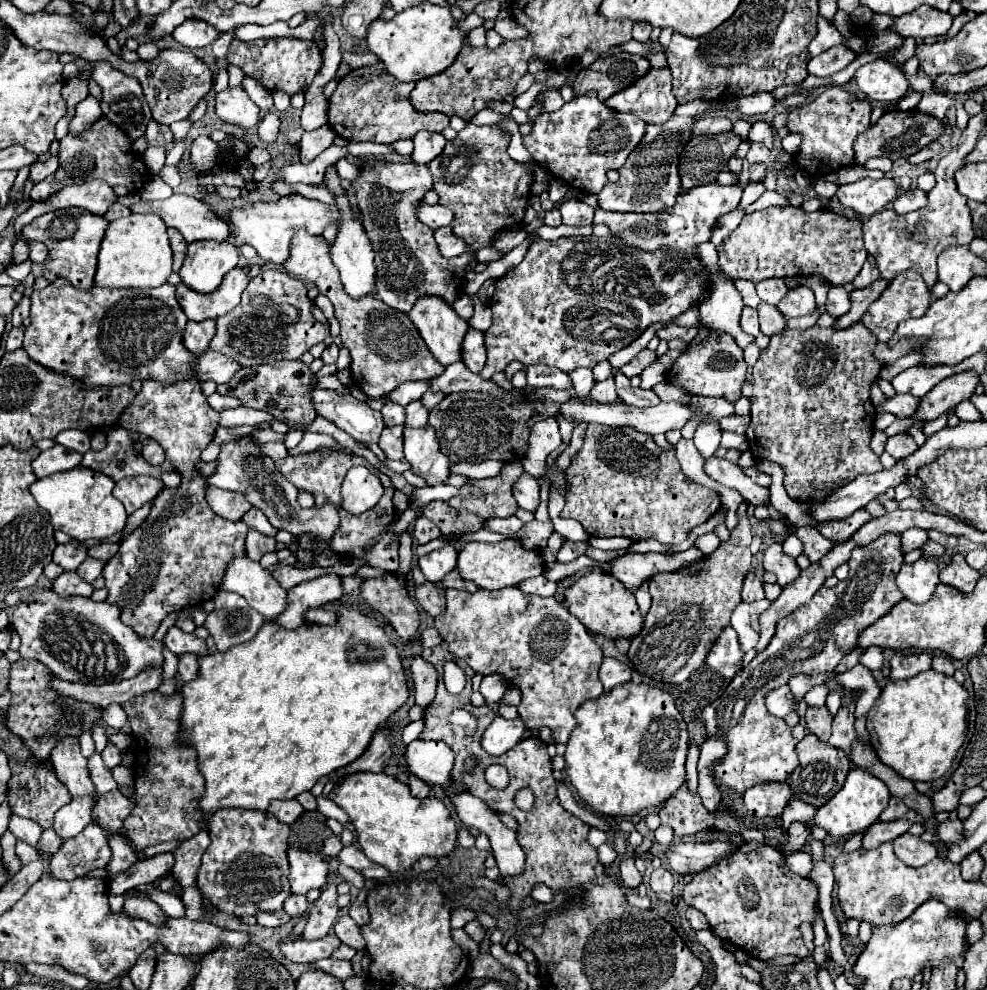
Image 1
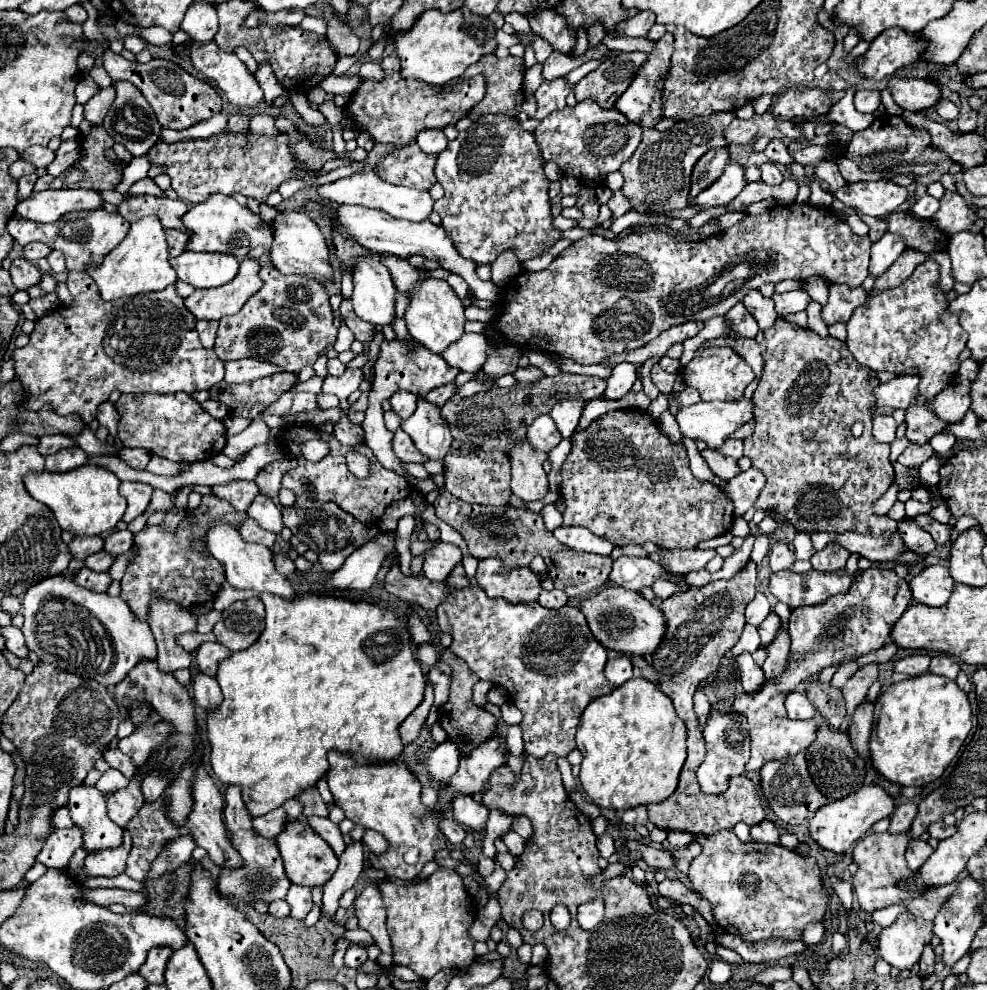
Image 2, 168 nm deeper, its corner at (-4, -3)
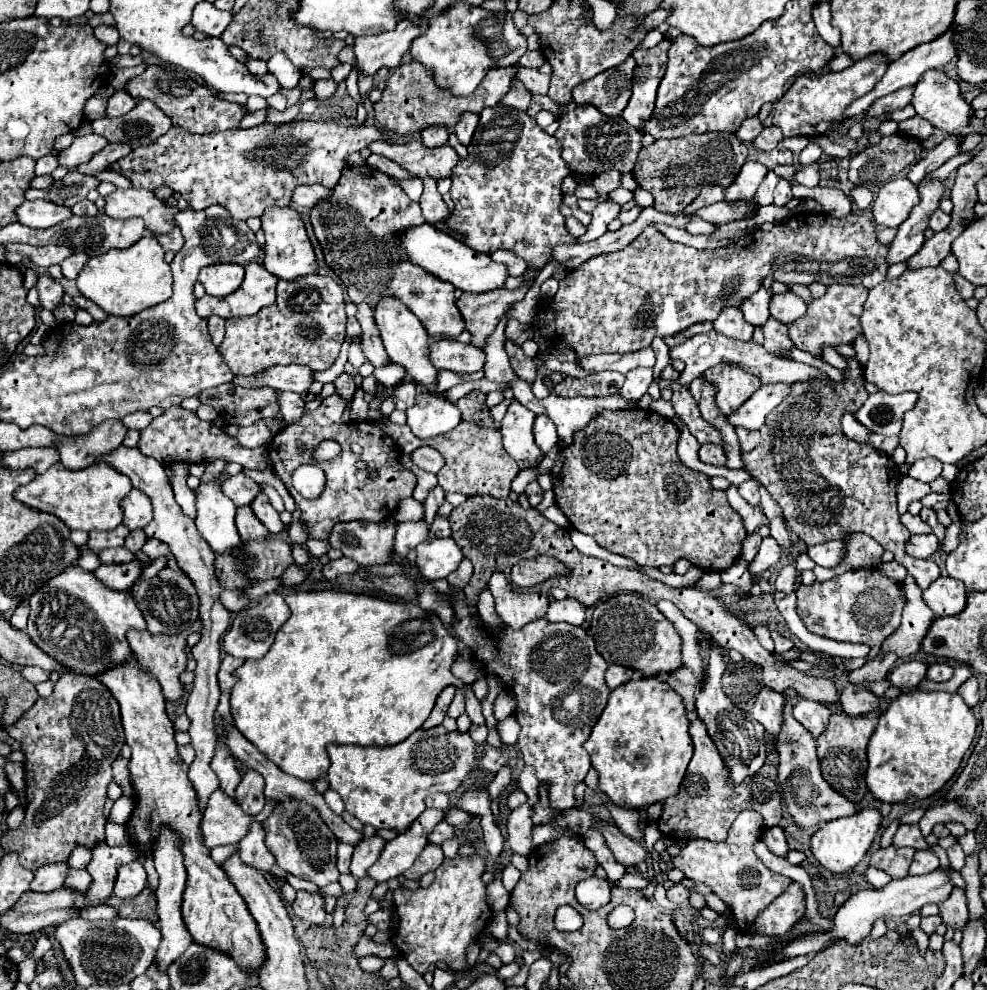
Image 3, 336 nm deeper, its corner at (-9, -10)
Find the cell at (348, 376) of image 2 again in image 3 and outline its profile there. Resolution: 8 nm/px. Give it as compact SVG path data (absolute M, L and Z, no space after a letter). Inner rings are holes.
M332 394L322 400L322 406L314 412L306 412L294 426L284 426L270 442L268 456L272 462L274 472L280 476L280 480L286 484L288 492L294 496L298 508L302 510L302 520L308 526L311 539L326 540L330 536L330 530L338 522L350 522L350 520L368 520L368 522L382 522L388 516L394 516L398 502L412 496L412 490L416 486L416 476L400 464L400 452L390 442L390 436L374 422L362 420L360 422L344 422L346 404L338 394ZM324 440L334 440L342 446L342 452L338 458L324 462L326 472L326 488L324 492L314 498L306 500L298 496L294 486L290 484L292 472L299 465L306 464L306 460L314 460L312 452L316 444ZM350 442L357 443L362 447L360 456L356 456L350 450ZM298 444L304 444L304 454L298 454ZM356 458L361 458L368 465L368 470L362 472L356 468ZM370 472L376 472L376 478L370 478Z

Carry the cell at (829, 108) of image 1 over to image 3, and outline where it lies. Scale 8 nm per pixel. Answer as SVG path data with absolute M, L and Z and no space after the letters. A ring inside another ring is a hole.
M908 86L908 88L902 88L902 90L898 90L898 92L892 92L892 94L880 98L878 102L874 102L874 106L872 106L870 112L866 114L866 118L870 118L870 116L880 116L880 114L884 114L884 112L894 112L894 110L900 110L900 108L908 106L912 94L914 94L914 86Z

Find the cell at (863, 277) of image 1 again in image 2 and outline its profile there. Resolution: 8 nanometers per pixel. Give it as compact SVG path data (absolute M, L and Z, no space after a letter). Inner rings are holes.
M885 233L877 243L871 247L871 263L869 263L869 275L881 277L905 251L905 243L899 235Z

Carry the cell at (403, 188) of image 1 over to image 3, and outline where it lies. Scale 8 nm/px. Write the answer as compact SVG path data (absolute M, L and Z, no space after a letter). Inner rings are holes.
M412 140L406 144L386 144L386 142L374 142L370 146L372 152L384 154L386 158L394 160L396 164L404 166L414 176L432 176L432 178L448 178L452 174L452 168L458 164L456 150L446 144L438 148L426 148L420 140Z

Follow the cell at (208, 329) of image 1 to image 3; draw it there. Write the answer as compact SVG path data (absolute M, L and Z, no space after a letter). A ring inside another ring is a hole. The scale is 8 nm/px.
M210 316L208 318L208 332L212 336L212 342L216 346L220 346L220 342L224 338L224 320L220 316Z

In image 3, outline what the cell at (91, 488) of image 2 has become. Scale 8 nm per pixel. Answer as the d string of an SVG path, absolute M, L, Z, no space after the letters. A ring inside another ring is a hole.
M60 462L38 474L30 484L20 486L14 498L28 508L58 516L70 530L112 530L122 522L122 498L130 492L130 480L106 462L92 464L82 470L66 470Z

